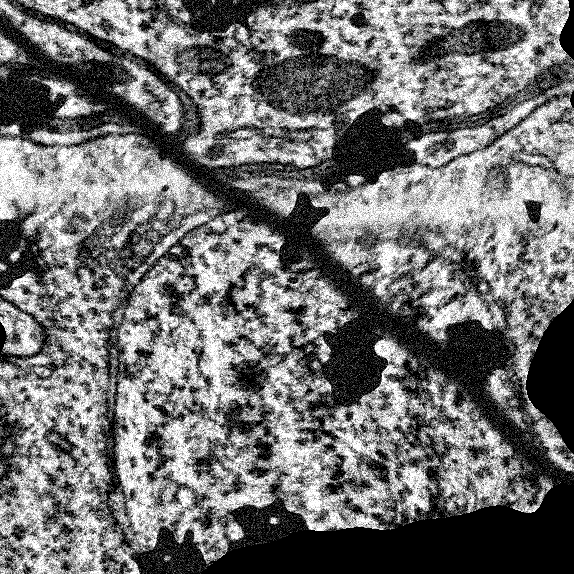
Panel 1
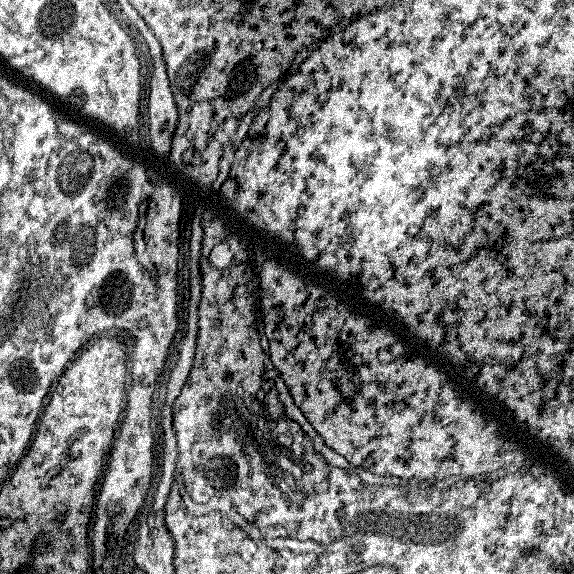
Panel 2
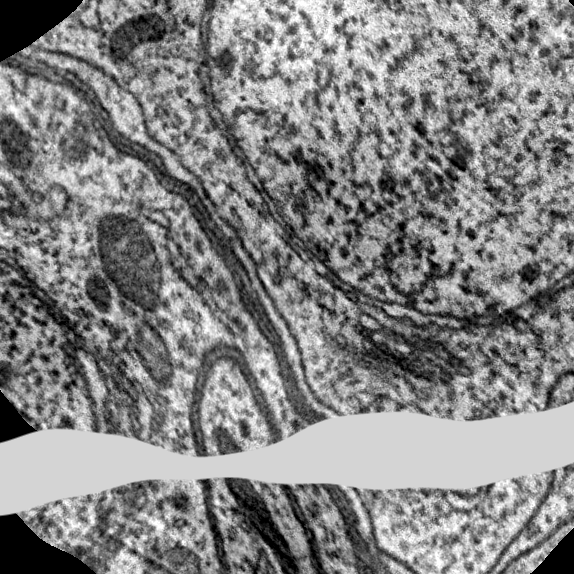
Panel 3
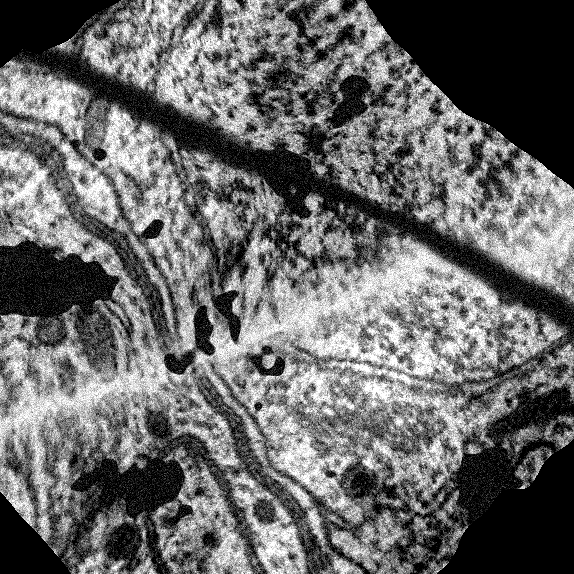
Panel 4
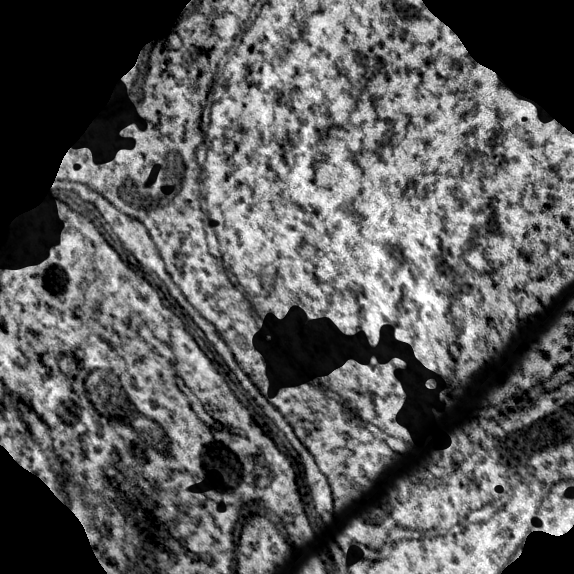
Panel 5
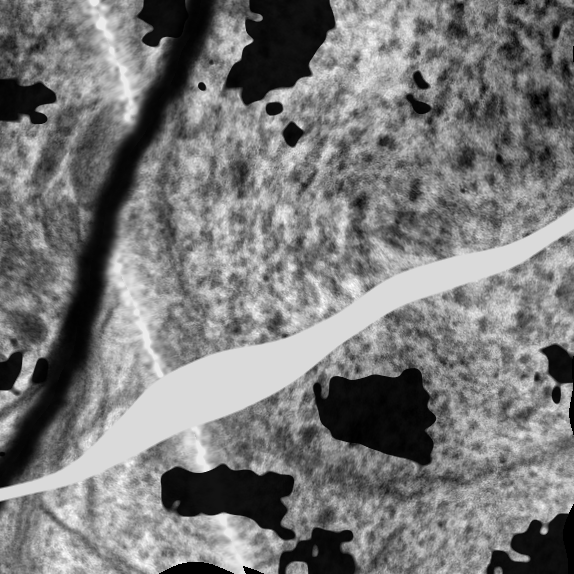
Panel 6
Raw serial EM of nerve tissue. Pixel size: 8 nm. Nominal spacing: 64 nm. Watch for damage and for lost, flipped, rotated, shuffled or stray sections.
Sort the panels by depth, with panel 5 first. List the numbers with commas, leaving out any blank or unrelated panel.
5, 2, 4, 6, 3, 1

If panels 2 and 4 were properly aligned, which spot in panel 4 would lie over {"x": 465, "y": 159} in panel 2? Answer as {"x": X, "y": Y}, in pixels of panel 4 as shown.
{"x": 327, "y": 116}

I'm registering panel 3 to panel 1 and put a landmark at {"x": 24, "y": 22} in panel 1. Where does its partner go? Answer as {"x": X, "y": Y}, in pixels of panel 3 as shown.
{"x": 235, "y": 558}

